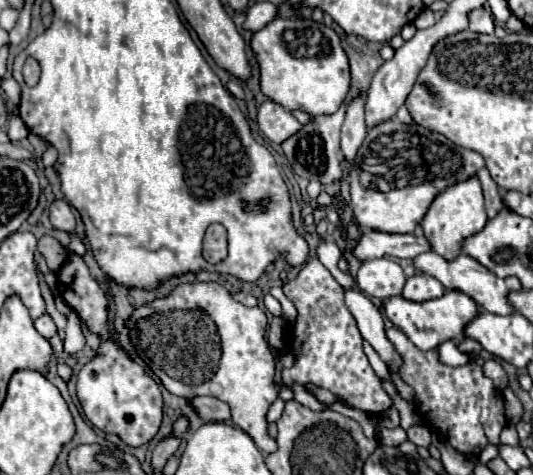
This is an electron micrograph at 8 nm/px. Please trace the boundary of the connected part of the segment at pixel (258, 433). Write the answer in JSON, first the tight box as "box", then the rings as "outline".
{"box":[128,282,278,454],"outline":[[[218,282],[208,284],[182,284],[170,296],[154,300],[152,306],[138,308],[128,320],[130,338],[150,366],[150,370],[162,380],[164,388],[182,398],[214,396],[224,400],[232,410],[232,422],[248,432],[256,446],[264,454],[278,450],[276,440],[268,434],[268,408],[278,398],[276,390],[276,362],[266,344],[266,314],[260,308],[246,308],[232,298],[232,294]]]}

